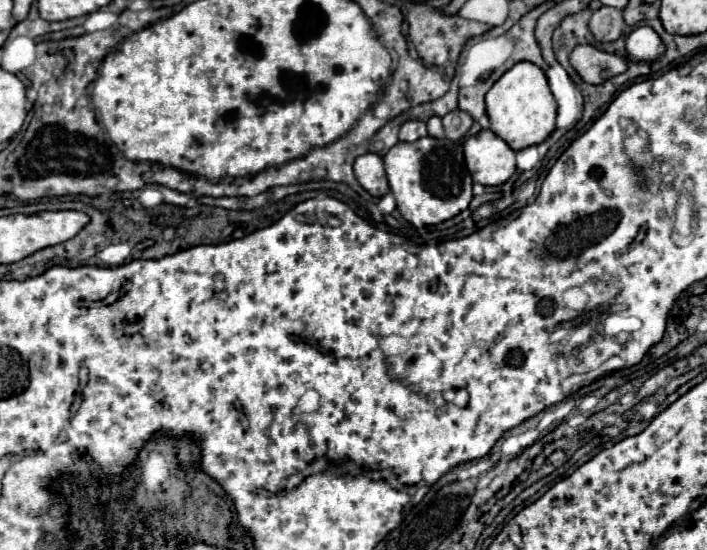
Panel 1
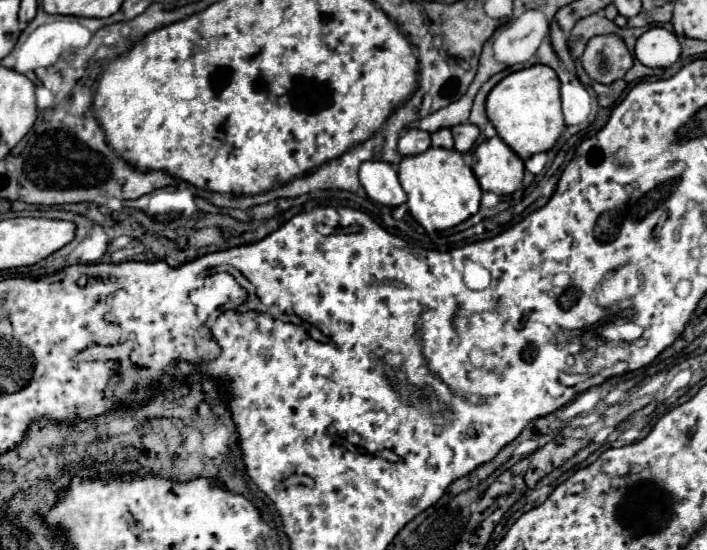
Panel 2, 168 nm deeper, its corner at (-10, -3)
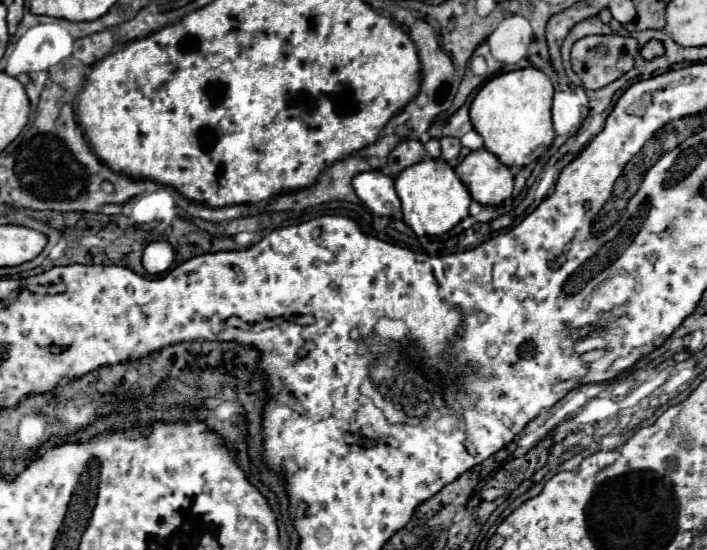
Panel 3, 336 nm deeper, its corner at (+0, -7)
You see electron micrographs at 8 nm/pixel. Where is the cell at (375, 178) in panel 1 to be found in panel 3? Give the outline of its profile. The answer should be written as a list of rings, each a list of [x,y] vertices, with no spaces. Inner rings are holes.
[[[378,170],[362,172],[352,180],[356,196],[376,216],[396,216],[400,212],[400,198],[394,190],[394,180]]]

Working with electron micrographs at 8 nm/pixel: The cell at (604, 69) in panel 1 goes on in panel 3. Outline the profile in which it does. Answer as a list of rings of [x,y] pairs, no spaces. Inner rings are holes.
[[[586,36],[578,40],[572,48],[572,70],[578,74],[586,90],[598,90],[624,76],[628,70],[632,70],[638,50],[640,42],[632,36]]]

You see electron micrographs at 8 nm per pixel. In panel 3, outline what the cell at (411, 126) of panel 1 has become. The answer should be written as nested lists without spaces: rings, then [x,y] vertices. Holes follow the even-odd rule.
[[[406,140],[402,144],[398,144],[390,156],[388,156],[388,166],[390,166],[390,176],[396,178],[406,166],[412,166],[412,164],[418,164],[426,158],[426,150],[422,146],[420,140]]]

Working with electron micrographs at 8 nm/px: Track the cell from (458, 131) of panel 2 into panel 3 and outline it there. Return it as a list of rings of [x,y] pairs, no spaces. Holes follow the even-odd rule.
[[[440,138],[440,146],[442,146],[442,160],[450,162],[450,160],[458,158],[458,154],[460,154],[458,138]]]

